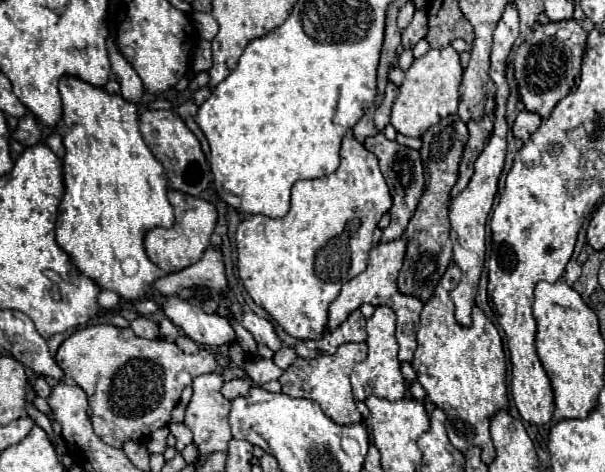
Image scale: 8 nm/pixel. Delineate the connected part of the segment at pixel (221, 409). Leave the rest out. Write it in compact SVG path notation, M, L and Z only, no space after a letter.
M233 343L229 347L229 357L231 357L231 363L221 371L221 373L209 373L209 375L199 375L193 379L193 397L187 405L187 411L185 411L185 425L191 427L193 431L193 443L199 447L199 453L205 455L205 453L213 453L213 451L225 451L229 441L231 441L231 429L229 429L229 421L227 421L227 415L229 415L229 407L231 407L231 401L223 397L221 393L221 387L229 381L229 379L242 378L247 375L245 373L245 361L247 361L247 355L239 343Z

